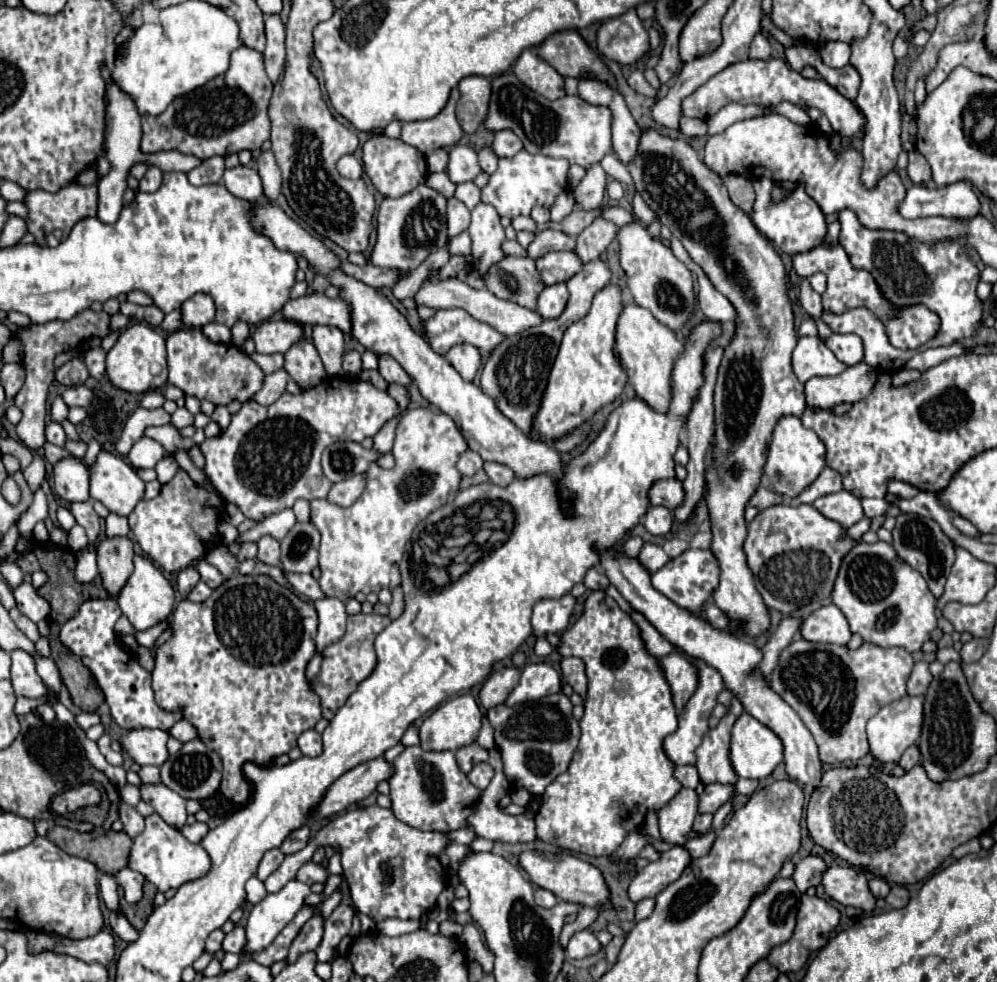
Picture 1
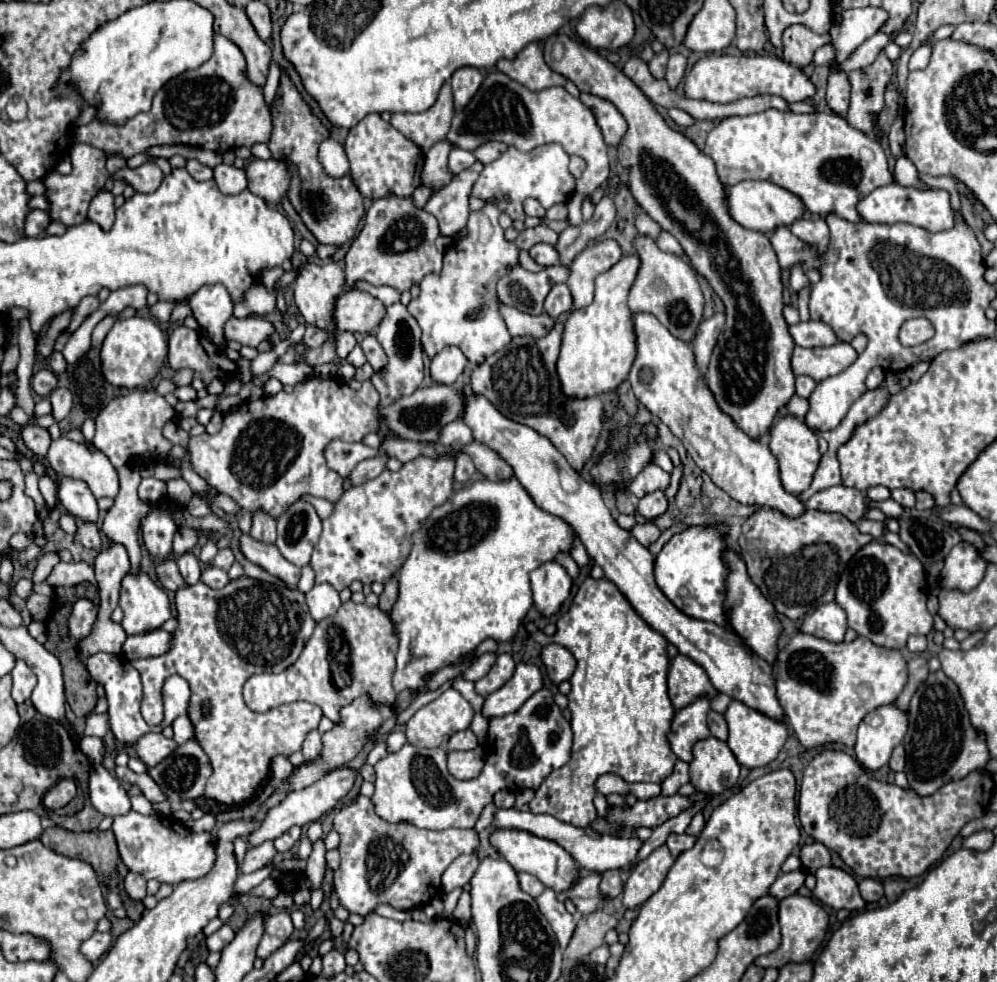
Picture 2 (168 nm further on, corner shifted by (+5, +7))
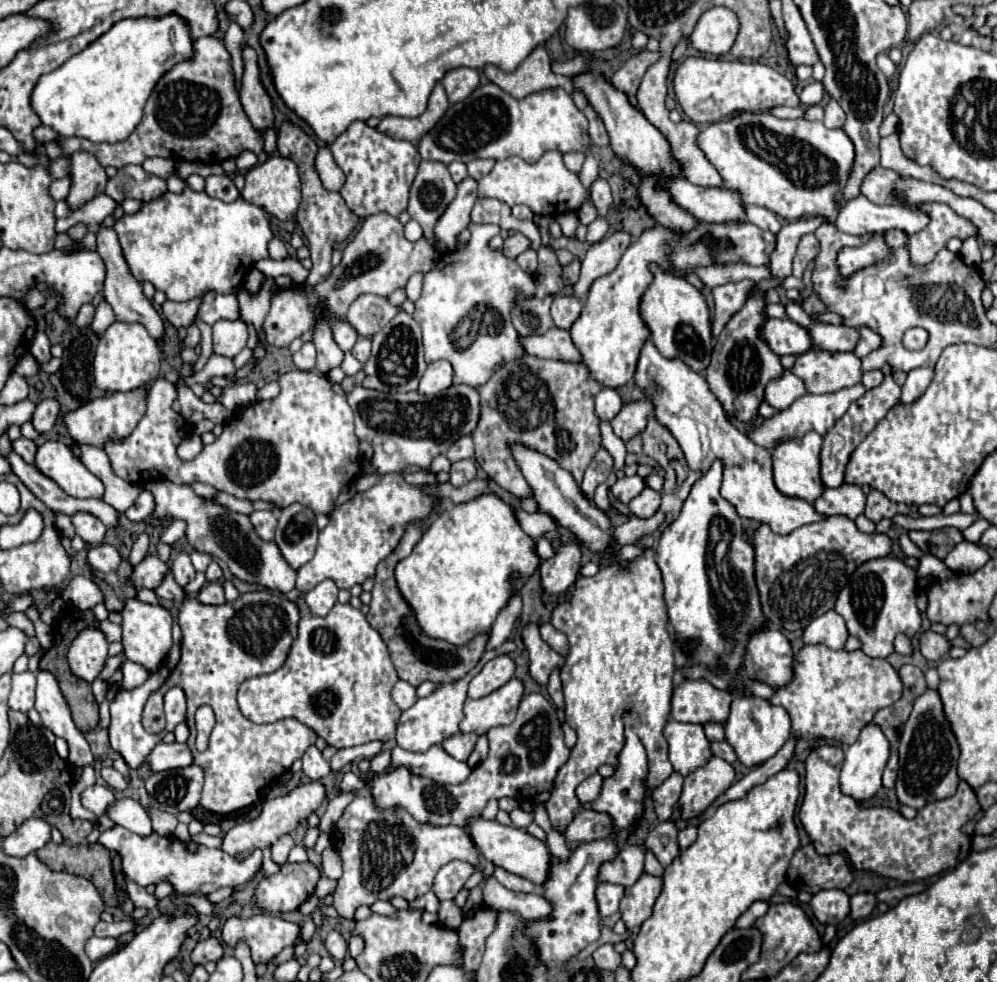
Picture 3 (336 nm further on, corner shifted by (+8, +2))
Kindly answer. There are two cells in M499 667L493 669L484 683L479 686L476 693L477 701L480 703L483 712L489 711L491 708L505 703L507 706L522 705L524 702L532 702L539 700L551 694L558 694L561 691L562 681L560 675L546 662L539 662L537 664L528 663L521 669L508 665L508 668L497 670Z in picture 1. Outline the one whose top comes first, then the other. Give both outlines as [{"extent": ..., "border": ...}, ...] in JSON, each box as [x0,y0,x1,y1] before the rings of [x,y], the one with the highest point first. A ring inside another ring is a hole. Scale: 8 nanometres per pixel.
[{"extent":[505,662,561,706],"border":[[[546,662],[528,663],[521,668],[520,681],[513,688],[505,704],[507,706],[522,705],[524,702],[539,700],[561,691],[560,675]]]},{"extent":[476,665,521,712],"border":[[[511,665],[503,670],[497,670],[498,668],[493,669],[484,683],[479,686],[478,690],[481,689],[481,692],[476,693],[477,701],[483,712],[505,703],[513,688],[520,681],[521,669]]]}]

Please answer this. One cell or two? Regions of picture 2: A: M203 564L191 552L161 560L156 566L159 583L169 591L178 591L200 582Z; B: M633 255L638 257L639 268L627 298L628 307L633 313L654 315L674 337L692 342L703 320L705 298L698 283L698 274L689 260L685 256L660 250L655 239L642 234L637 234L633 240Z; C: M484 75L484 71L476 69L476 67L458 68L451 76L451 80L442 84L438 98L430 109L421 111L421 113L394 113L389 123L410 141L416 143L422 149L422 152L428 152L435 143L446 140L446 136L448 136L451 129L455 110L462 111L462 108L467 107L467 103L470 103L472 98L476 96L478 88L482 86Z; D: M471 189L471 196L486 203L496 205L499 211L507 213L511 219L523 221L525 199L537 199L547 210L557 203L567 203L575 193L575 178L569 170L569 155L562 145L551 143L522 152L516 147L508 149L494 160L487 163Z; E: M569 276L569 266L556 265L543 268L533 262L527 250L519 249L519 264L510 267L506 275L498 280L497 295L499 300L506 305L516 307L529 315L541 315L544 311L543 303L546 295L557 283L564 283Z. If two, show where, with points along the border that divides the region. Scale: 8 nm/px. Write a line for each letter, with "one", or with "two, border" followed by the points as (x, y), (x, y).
A: two, border (175, 559), (179, 574), (189, 584)
B: one
C: two, border (450, 81), (452, 95), (455, 109)
D: one
E: two, border (518, 264), (521, 264), (527, 270), (533, 271), (543, 268)

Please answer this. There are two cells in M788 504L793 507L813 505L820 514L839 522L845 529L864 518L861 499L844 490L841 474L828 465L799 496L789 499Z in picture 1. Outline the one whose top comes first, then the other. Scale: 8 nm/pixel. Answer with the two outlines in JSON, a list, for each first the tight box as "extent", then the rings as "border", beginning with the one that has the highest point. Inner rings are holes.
[{"extent":[788,465,844,507],"border":[[[825,465],[825,468],[817,476],[816,480],[807,489],[803,490],[799,496],[789,499],[788,504],[793,507],[812,505],[816,498],[822,498],[822,496],[841,490],[844,490],[841,474],[830,466]]]},{"extent":[812,490,864,529],"border":[[[847,490],[816,498],[812,505],[820,514],[834,522],[839,522],[840,526],[845,529],[849,529],[864,518],[861,499],[853,496]]]}]

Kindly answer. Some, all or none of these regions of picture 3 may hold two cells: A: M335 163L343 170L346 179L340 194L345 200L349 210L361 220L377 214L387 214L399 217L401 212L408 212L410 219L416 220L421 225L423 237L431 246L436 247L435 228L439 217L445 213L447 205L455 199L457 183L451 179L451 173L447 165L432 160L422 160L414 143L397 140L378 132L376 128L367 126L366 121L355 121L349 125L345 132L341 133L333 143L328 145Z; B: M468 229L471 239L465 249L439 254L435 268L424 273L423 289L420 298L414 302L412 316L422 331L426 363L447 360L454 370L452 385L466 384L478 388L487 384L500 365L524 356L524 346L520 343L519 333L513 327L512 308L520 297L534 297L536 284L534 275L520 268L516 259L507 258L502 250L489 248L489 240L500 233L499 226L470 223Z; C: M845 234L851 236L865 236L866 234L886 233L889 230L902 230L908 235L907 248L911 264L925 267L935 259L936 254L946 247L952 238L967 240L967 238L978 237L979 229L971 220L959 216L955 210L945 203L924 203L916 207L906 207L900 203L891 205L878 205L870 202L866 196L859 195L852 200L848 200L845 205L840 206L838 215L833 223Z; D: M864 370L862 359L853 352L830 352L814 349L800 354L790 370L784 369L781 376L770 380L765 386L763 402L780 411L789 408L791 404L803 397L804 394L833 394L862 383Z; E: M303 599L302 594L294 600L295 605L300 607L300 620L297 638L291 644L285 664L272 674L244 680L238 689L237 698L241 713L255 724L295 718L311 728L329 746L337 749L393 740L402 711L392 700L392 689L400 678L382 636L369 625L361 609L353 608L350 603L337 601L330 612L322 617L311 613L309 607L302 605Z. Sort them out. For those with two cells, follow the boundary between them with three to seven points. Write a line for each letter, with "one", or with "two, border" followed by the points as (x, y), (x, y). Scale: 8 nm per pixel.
A: two, border (422, 160), (417, 166), (417, 171), (408, 189), (406, 210)
B: one
C: two, border (915, 208), (923, 211), (928, 217), (928, 221), (917, 232), (908, 235)
D: two, border (790, 371), (802, 381), (808, 392)
E: one

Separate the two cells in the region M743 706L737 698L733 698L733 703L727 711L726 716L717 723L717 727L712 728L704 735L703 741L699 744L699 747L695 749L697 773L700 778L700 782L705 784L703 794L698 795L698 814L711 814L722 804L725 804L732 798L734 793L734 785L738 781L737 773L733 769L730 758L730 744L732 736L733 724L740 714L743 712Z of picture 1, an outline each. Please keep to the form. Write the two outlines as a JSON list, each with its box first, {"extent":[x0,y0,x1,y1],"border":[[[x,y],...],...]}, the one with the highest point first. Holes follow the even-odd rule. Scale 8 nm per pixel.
[{"extent":[695,698,743,785],"border":[[[737,698],[727,711],[726,716],[704,735],[703,741],[695,749],[697,773],[700,782],[708,784],[735,785],[737,773],[730,758],[730,744],[733,724],[743,712],[743,706]]]},{"extent":[698,783,734,814],"border":[[[719,783],[705,785],[703,794],[698,795],[698,814],[711,814],[732,798],[734,785]]]}]

